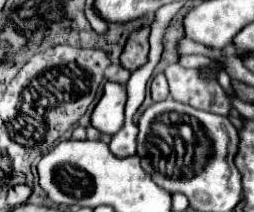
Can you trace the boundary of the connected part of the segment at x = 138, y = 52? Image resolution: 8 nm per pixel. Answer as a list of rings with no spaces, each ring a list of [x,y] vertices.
[[[142,25],[130,33],[130,37],[124,45],[124,51],[120,55],[122,67],[134,71],[146,63],[146,59],[148,59],[148,37],[150,37],[148,25]]]

